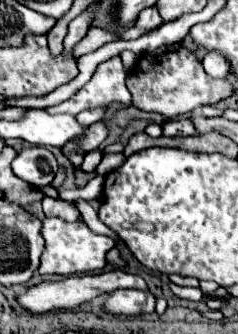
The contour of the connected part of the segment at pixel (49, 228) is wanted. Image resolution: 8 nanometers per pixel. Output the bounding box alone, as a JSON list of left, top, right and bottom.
[41,218,115,274]

